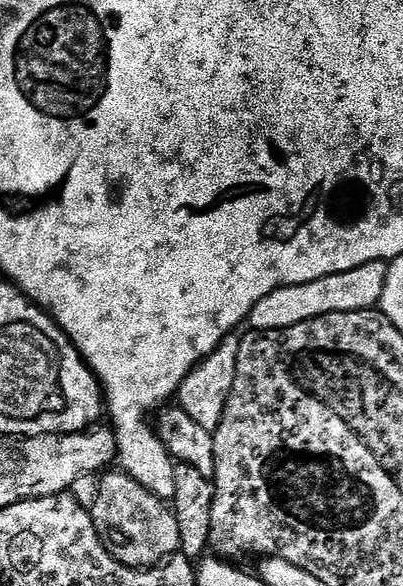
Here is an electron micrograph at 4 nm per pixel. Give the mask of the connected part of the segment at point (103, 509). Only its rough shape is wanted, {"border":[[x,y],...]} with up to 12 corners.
{"border":[[107,473],[90,507],[107,552],[150,569],[180,554],[174,510]]}

